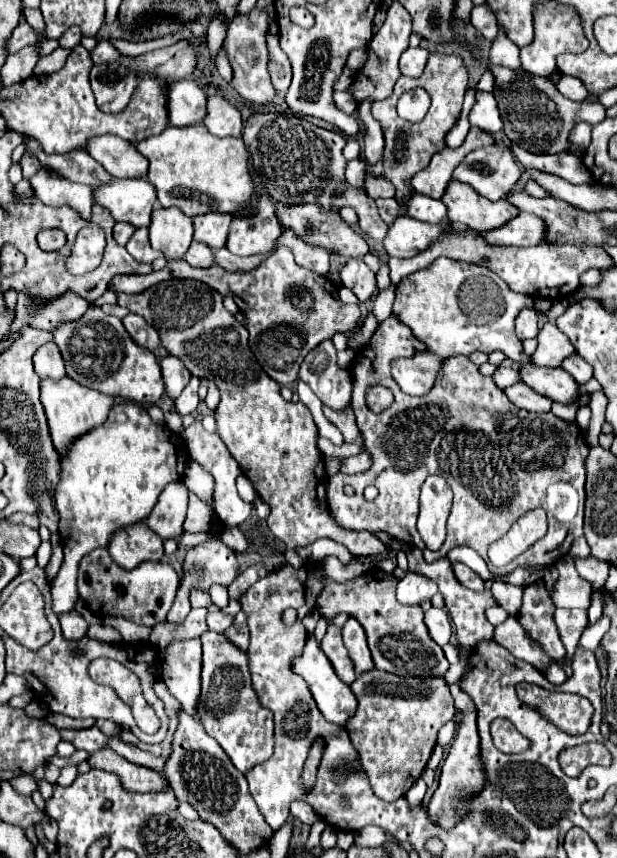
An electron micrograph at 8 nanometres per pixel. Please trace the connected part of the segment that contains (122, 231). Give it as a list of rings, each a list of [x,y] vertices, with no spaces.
[[[116,222],[116,226],[114,226],[114,240],[116,240],[120,246],[124,246],[124,244],[130,240],[132,234],[134,234],[134,226],[130,226],[130,224],[126,224],[126,222]]]

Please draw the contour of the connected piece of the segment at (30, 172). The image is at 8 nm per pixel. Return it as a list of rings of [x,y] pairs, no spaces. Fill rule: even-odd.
[[[24,152],[22,160],[20,160],[20,166],[22,166],[22,174],[24,174],[26,180],[30,180],[40,170],[40,162],[34,160],[34,156],[30,156],[30,152]]]

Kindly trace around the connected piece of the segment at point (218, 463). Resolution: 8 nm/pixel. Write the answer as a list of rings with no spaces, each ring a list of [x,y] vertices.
[[[194,422],[192,426],[188,426],[184,432],[182,432],[182,438],[186,442],[186,448],[188,448],[188,454],[192,460],[196,460],[198,464],[202,464],[216,480],[216,488],[214,488],[214,512],[216,516],[226,524],[226,526],[240,526],[244,520],[250,518],[252,514],[252,504],[250,502],[244,502],[240,496],[238,496],[238,490],[236,490],[236,478],[240,474],[240,468],[238,468],[238,462],[230,456],[226,444],[222,442],[222,438],[218,434],[210,434],[202,428],[200,422]]]

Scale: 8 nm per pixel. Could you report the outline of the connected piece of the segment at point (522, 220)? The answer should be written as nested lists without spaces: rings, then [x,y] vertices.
[[[520,214],[512,218],[508,224],[504,224],[498,230],[484,232],[486,240],[490,244],[502,244],[502,246],[536,246],[546,240],[546,224],[540,216],[534,214]]]

